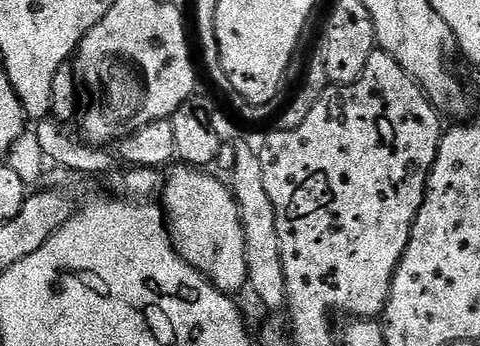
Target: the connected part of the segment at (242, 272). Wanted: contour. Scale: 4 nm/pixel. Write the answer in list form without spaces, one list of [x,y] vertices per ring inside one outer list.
[[[176,167],[162,184],[162,211],[168,225],[168,238],[180,259],[207,276],[219,292],[236,294],[240,287],[247,285],[248,271],[246,238],[232,189],[220,181],[223,179],[219,175],[207,176],[208,172],[199,167]]]

